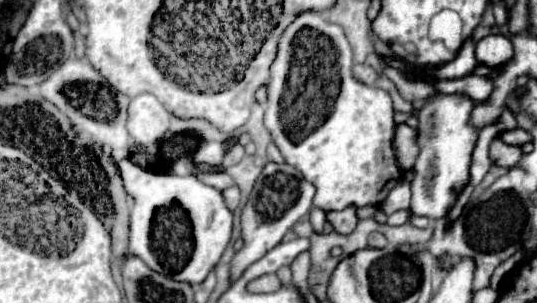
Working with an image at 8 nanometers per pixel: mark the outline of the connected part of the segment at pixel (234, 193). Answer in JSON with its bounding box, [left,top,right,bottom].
[222,186,240,210]

